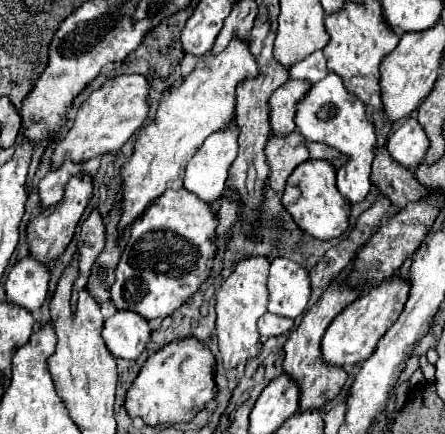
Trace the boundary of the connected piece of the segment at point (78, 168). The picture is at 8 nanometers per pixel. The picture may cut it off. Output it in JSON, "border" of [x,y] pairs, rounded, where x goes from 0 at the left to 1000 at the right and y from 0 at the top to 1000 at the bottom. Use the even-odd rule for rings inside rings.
{"border":[[[148,369],[130,392],[117,392],[108,396],[90,424],[85,424],[85,447],[90,447],[90,470],[99,479],[117,475],[117,470],[130,470],[144,452],[144,424],[166,406],[166,401],[180,401],[189,392],[184,378],[162,378],[157,369]]]}

